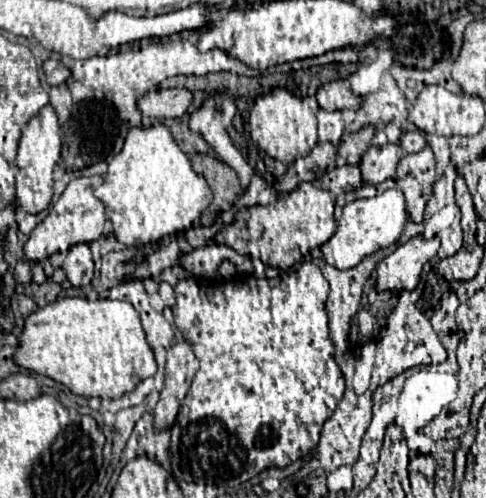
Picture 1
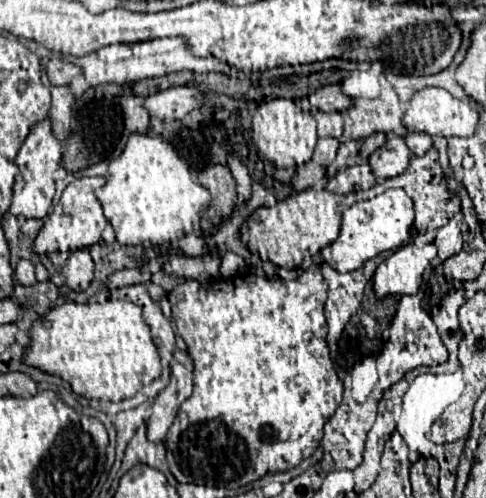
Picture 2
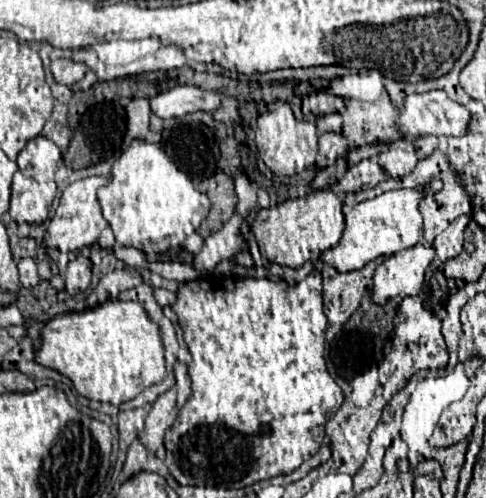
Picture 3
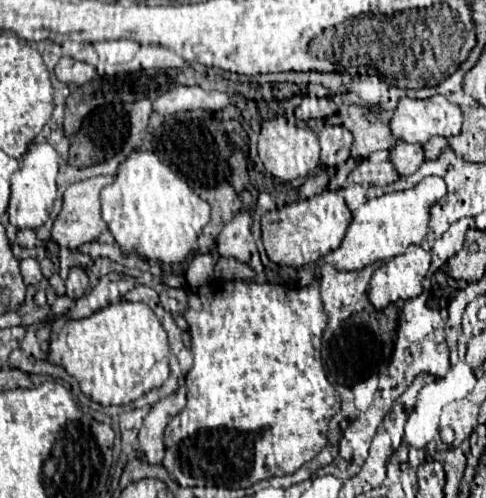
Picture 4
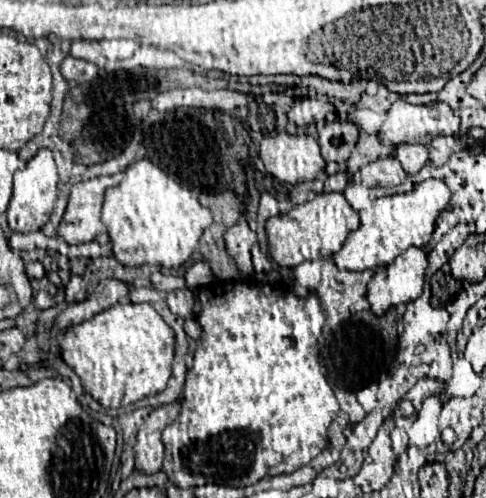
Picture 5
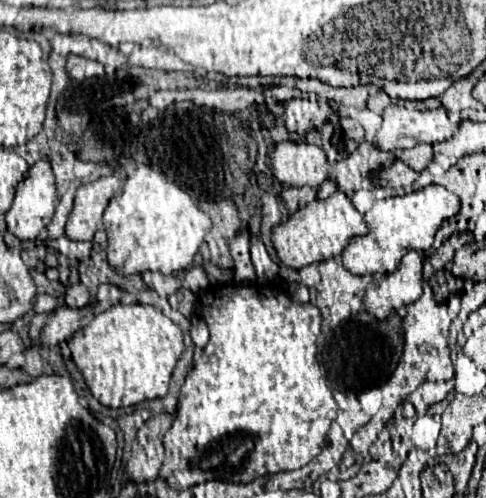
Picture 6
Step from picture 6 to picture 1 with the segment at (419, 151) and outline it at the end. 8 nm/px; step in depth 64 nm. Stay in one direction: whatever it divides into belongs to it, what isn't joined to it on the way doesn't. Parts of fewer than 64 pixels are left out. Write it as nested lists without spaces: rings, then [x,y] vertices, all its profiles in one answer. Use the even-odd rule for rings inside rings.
[[[388,142],[380,148],[370,146],[360,162],[364,182],[376,186],[376,184],[388,180],[388,176],[394,176],[402,156],[404,156],[404,152],[400,148],[400,142]]]

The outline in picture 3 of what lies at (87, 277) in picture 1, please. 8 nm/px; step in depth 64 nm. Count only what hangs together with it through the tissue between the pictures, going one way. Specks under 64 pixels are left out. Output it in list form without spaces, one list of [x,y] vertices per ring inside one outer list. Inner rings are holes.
[[[78,256],[76,260],[72,260],[68,264],[64,280],[66,280],[66,292],[70,296],[82,294],[90,286],[90,262],[84,256]]]

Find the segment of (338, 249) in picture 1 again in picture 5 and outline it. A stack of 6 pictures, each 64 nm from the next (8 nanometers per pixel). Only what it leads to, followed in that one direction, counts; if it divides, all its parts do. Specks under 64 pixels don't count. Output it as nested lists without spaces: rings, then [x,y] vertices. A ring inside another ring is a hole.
[[[434,178],[424,180],[412,192],[376,198],[370,210],[360,210],[360,228],[350,232],[342,250],[336,252],[332,260],[340,270],[350,272],[384,268],[392,264],[392,260],[396,260],[410,246],[428,246],[436,226],[436,216],[446,210],[452,210],[452,194],[442,180]]]

